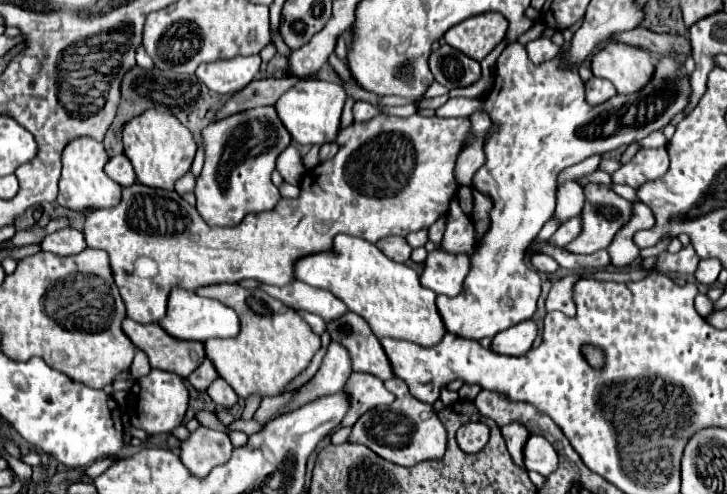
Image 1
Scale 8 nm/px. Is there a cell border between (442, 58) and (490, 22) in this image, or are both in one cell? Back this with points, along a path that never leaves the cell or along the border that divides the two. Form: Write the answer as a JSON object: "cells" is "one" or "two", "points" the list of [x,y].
{"cells":"two","points":[[446,42],[452,48],[460,50],[466,56],[481,63]]}

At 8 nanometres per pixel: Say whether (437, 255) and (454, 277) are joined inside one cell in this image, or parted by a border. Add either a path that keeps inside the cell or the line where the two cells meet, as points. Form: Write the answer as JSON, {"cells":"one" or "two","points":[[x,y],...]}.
{"cells":"one","points":[[449,265]]}

